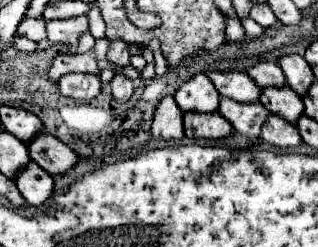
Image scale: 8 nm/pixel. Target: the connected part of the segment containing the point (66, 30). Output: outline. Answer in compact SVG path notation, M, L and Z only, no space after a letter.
M76 16L68 20L50 20L46 24L48 38L52 42L62 42L62 44L78 44L78 36L88 30L88 18L86 16Z

